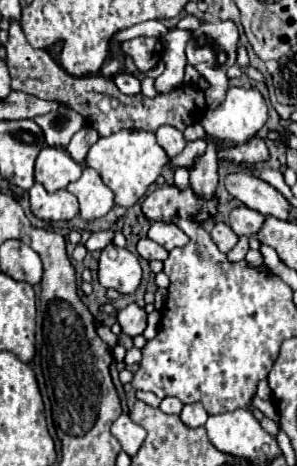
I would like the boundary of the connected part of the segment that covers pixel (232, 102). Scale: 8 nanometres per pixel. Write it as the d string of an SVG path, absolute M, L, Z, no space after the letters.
M229 87L225 101L217 109L207 111L205 117L201 119L201 125L207 131L207 135L237 145L237 143L249 141L265 125L265 121L267 121L267 105L257 89Z

